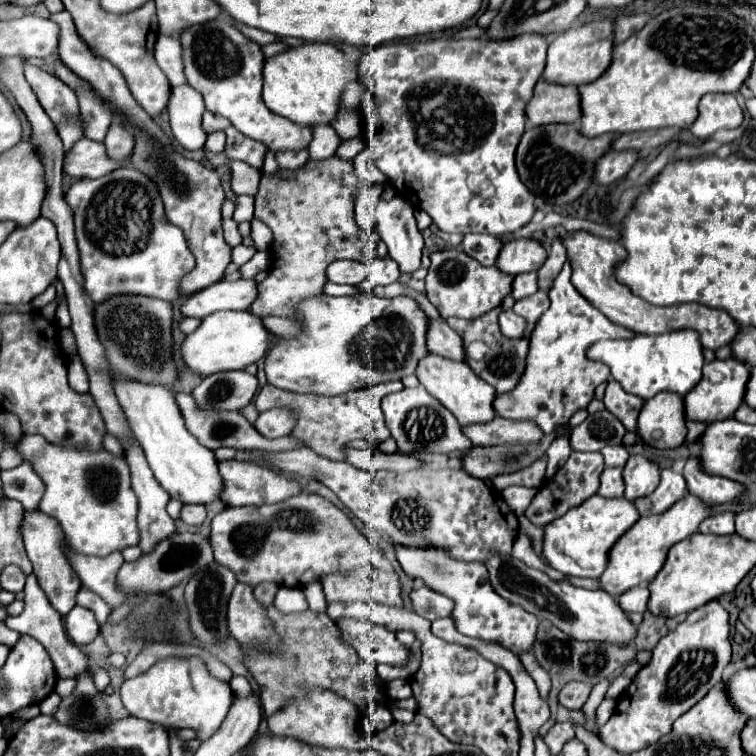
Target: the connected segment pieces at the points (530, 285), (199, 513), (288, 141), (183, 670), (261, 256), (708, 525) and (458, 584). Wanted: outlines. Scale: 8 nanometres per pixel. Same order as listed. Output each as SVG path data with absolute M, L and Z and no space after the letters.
M528 271L524 275L516 275L514 283L512 283L512 295L514 299L522 299L528 295L534 295L538 291L538 273L536 271Z
M184 505L180 511L180 519L188 525L202 525L206 519L206 509L204 505Z
M208 21L194 25L182 33L182 57L188 85L202 93L206 109L216 115L224 115L232 125L268 145L270 151L302 151L312 141L312 127L298 125L286 117L272 113L262 101L262 65L264 55L260 45L246 39L236 27L224 21Z
M200 657L160 659L146 673L124 681L120 687L120 695L130 715L172 729L194 729L198 741L206 741L218 731L232 699L230 685L210 675L206 663Z
M256 251L256 255L240 267L240 273L242 277L256 277L260 271L266 271L268 267L270 267L270 255L266 251Z
M720 513L716 517L708 517L700 523L700 531L712 533L712 535L732 535L734 533L734 515Z
M396 545L396 553L402 569L410 577L422 579L428 587L440 591L442 595L448 595L456 603L456 611L452 611L452 619L460 633L468 637L498 641L500 645L514 651L516 655L522 651L530 651L538 627L538 617L524 611L520 605L512 605L506 599L500 599L500 595L492 591L492 585L488 581L488 569L482 563L454 561L448 559L444 551L408 551L400 545Z

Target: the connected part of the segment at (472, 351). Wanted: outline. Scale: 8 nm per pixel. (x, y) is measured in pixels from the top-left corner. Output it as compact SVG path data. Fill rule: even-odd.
M496 307L494 311L488 311L486 315L478 319L458 319L452 317L446 323L464 339L466 349L466 363L472 367L472 371L482 377L486 383L490 383L498 395L510 393L518 383L526 367L526 355L528 355L528 337L522 339L508 339L500 333L498 327L498 315L502 313L502 307Z

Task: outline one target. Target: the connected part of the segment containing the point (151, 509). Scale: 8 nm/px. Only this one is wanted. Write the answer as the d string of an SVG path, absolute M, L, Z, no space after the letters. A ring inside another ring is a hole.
M130 437L128 439L128 449L126 449L126 463L130 467L130 473L132 473L132 489L138 497L138 503L140 503L140 511L138 511L138 529L140 529L140 549L142 553L148 553L152 551L152 547L160 541L160 539L166 539L172 531L176 531L174 527L174 519L166 513L166 503L168 503L168 493L160 487L160 483L156 483L156 477L152 475L152 469L148 467L146 463L146 457L142 453L142 447L140 443L136 441L136 437Z

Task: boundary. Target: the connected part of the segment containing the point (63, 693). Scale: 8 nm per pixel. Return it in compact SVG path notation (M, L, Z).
M58 679L54 691L56 691L60 697L68 697L74 689L76 689L76 679Z

